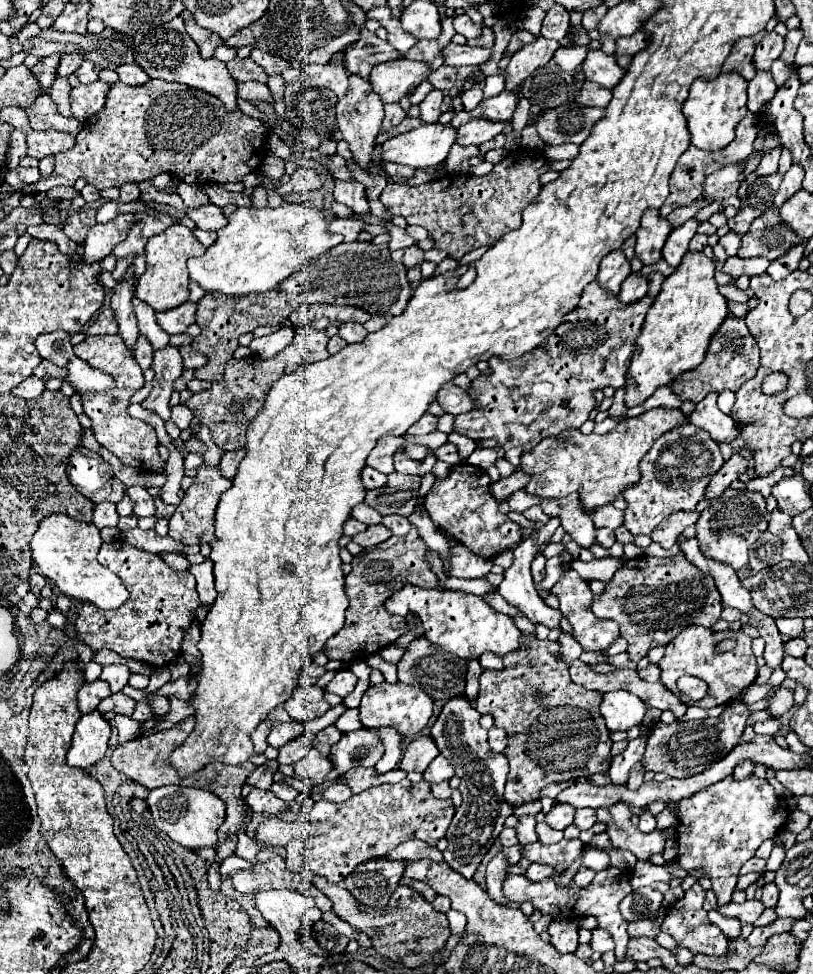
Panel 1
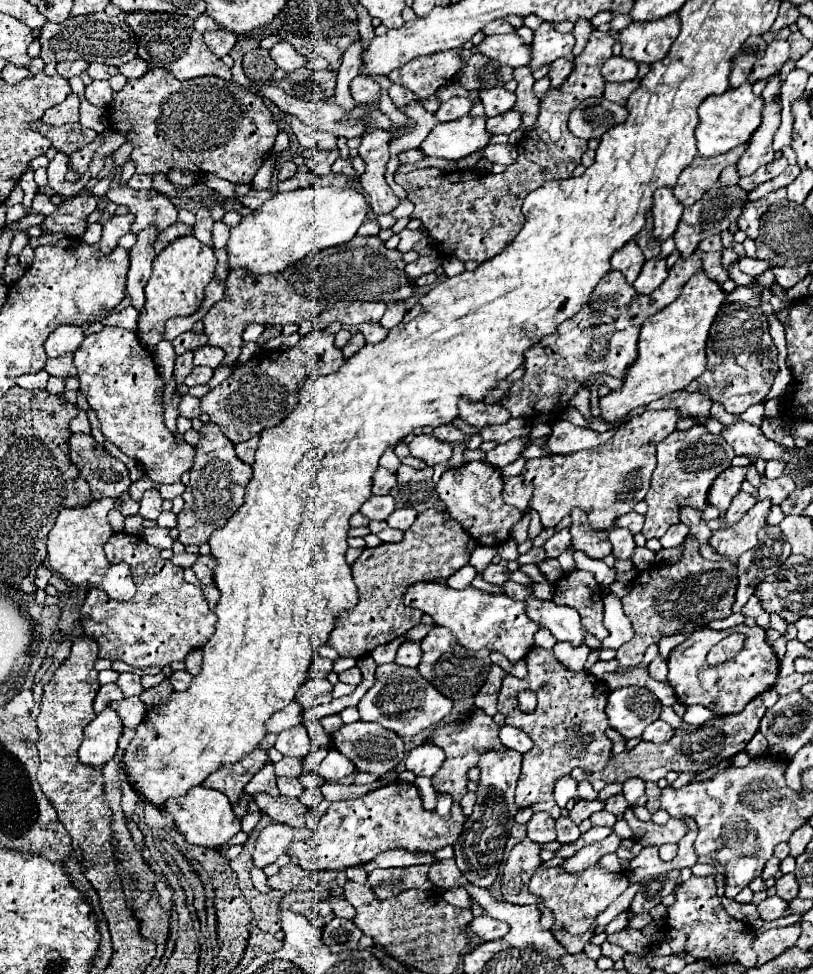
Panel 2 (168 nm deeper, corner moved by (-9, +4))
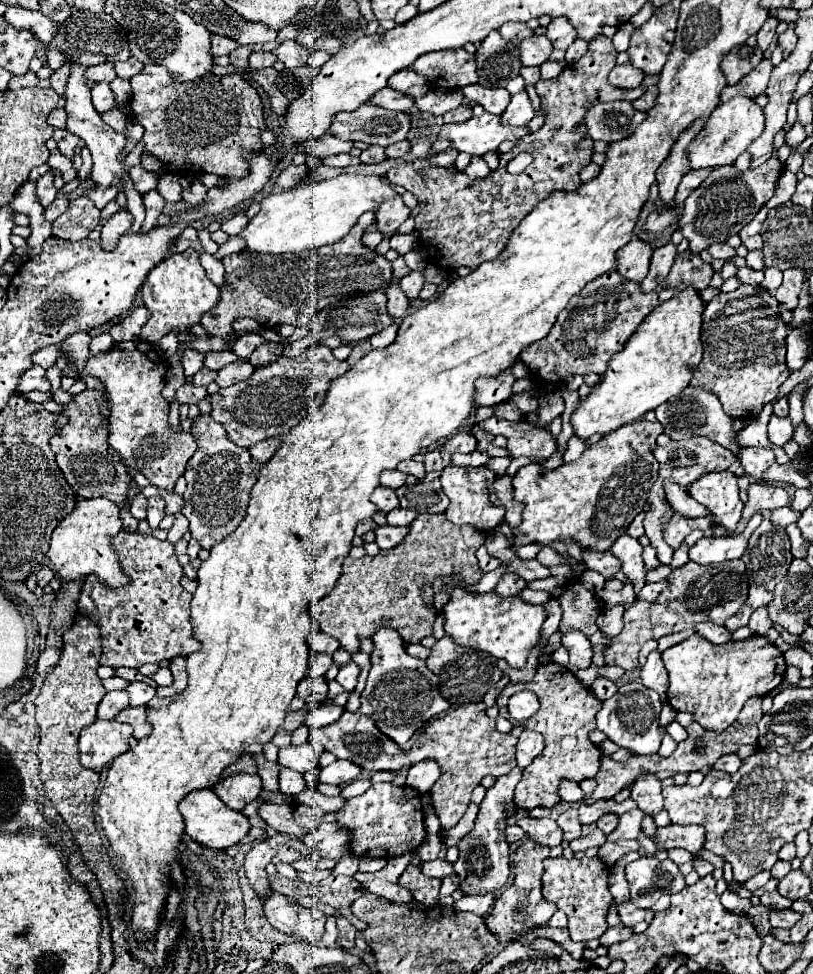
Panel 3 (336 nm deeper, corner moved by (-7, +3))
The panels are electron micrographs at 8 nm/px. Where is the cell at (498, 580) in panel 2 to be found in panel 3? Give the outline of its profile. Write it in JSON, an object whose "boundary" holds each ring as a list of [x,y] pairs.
{"boundary":[[[504,573],[500,583],[496,585],[496,593],[500,597],[512,597],[512,595],[518,595],[524,587],[526,587],[526,581],[522,577],[518,577],[516,573]]]}

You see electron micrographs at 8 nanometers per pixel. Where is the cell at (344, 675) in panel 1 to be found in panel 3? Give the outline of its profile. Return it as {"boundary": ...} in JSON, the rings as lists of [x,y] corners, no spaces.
{"boundary":[[[350,661],[348,665],[342,665],[342,667],[340,667],[336,681],[338,681],[346,691],[354,691],[354,687],[356,687],[356,679],[358,679],[358,671],[360,671],[358,665]]]}

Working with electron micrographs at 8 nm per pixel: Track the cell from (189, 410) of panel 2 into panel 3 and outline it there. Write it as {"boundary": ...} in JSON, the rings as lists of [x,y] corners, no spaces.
{"boundary":[[[186,383],[182,385],[178,391],[176,391],[176,401],[182,405],[196,405],[200,399],[206,397],[206,387],[196,387],[192,383]]]}

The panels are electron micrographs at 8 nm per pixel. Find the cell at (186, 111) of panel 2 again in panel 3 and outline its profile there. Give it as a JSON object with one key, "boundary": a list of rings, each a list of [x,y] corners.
{"boundary":[[[144,65],[144,69],[134,75],[130,79],[132,83],[132,97],[130,97],[130,103],[128,103],[128,109],[130,109],[130,117],[136,119],[142,127],[144,127],[144,137],[142,137],[142,143],[144,143],[144,153],[148,155],[154,155],[158,157],[166,167],[168,171],[176,173],[176,175],[186,175],[186,177],[194,177],[194,175],[202,175],[202,173],[214,173],[218,177],[230,177],[230,179],[242,179],[248,175],[248,157],[256,151],[260,151],[264,147],[262,139],[260,139],[260,133],[266,129],[266,121],[264,121],[264,111],[262,111],[262,101],[260,101],[260,95],[256,93],[256,89],[252,87],[250,81],[244,81],[240,75],[224,75],[224,77],[218,77],[218,75],[204,75],[204,77],[198,77],[194,81],[186,81],[186,83],[178,83],[170,77],[168,69],[162,67],[162,65]]]}

